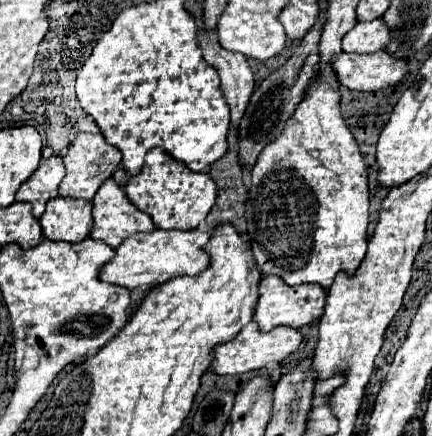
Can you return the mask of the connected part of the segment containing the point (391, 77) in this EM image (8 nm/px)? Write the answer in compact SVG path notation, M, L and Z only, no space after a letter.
M387 50L373 54L339 54L333 58L333 68L341 86L359 92L375 92L395 86L409 72L409 62L393 56Z

